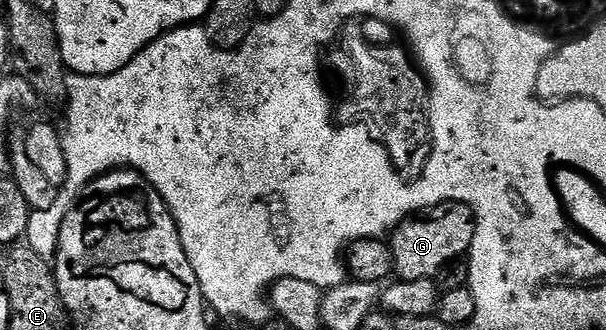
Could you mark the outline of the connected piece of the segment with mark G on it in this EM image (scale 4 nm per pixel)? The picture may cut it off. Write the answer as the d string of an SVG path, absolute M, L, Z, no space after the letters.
M462 202L439 203L429 210L420 211L419 216L406 218L391 234L396 277L403 282L436 279L444 266L468 255L473 249L476 231L477 221L473 210Z

